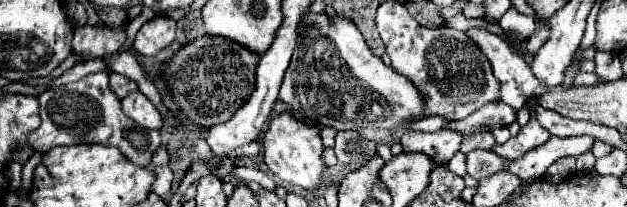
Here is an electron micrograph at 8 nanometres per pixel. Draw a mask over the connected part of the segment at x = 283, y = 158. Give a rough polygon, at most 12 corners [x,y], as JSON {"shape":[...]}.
{"shape":[[291,113],[263,131],[281,181],[315,191],[325,163],[317,125]]}

